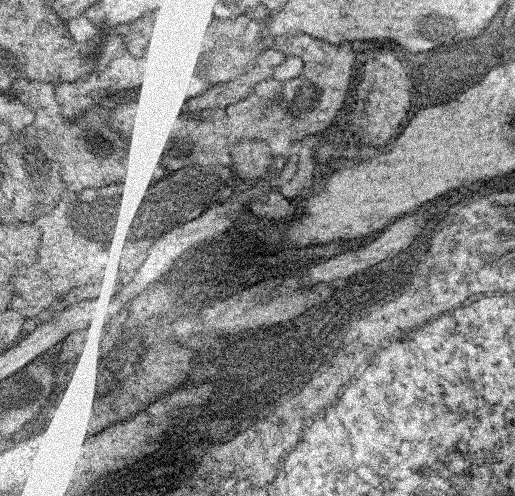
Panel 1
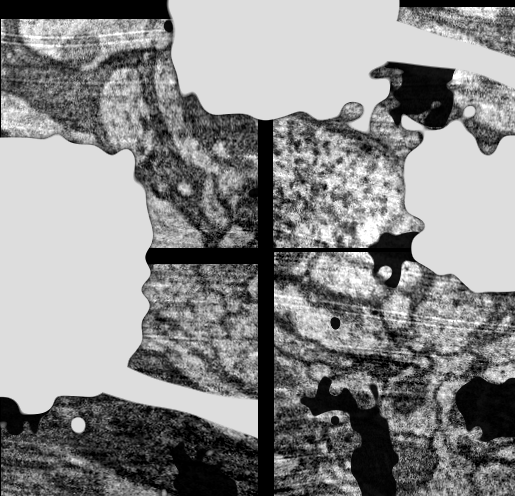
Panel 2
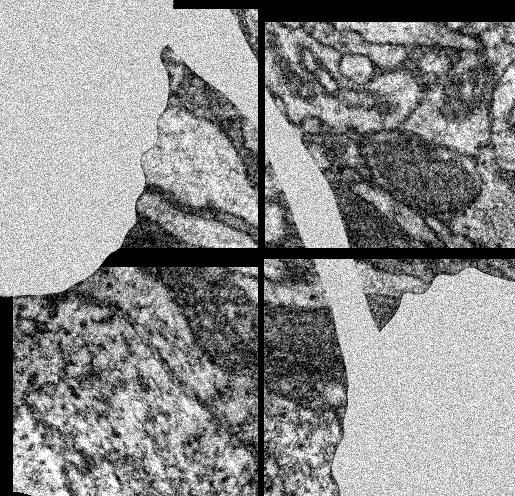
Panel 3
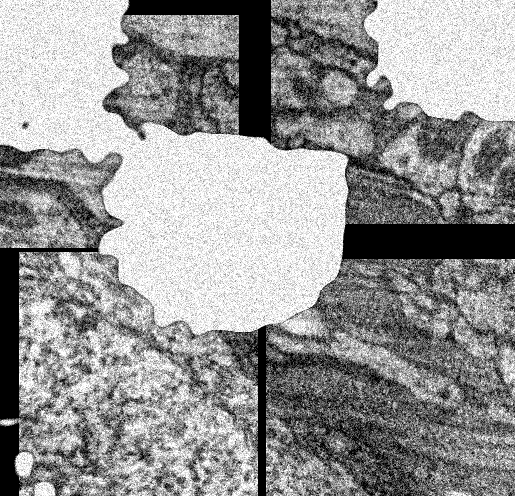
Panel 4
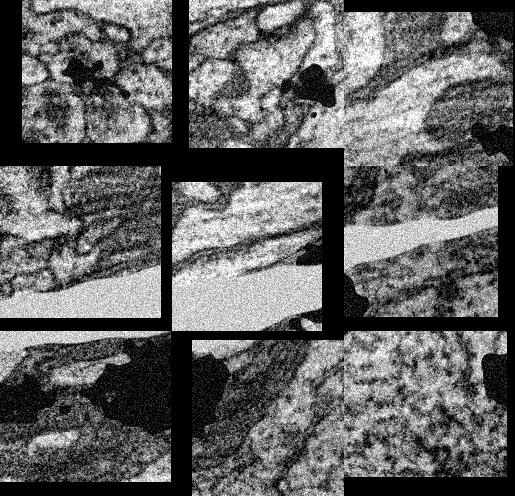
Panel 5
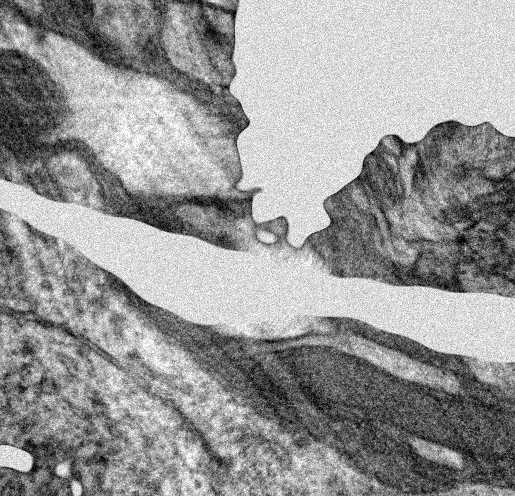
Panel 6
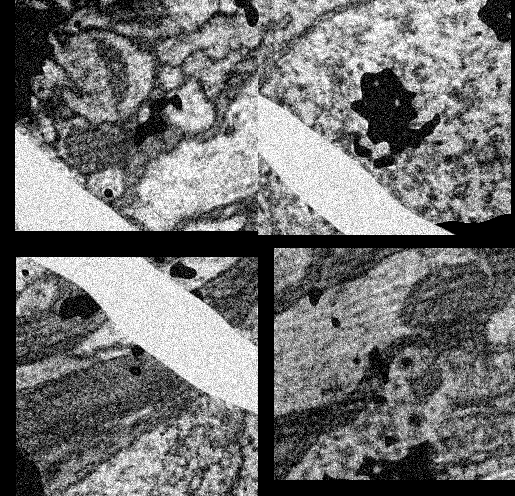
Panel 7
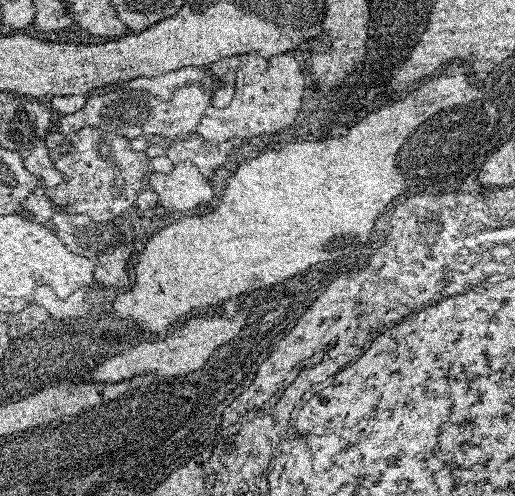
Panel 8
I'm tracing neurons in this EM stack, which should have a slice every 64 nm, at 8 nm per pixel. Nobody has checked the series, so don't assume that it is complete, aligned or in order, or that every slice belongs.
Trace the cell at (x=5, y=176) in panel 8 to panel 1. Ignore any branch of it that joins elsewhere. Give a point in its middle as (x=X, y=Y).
(x=18, y=182)

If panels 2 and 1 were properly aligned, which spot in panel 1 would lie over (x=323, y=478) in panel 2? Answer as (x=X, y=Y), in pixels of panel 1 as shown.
(x=223, y=223)

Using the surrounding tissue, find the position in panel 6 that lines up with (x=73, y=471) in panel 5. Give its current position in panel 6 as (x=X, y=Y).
(x=413, y=479)

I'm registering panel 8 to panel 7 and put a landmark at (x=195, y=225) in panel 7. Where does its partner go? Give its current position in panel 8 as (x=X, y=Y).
(x=208, y=315)

